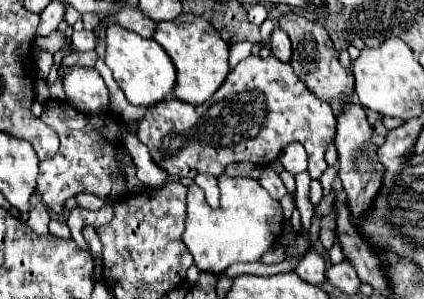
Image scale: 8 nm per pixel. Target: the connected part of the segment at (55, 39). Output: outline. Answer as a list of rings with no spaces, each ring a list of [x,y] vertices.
[[[55,30],[49,38],[35,38],[35,42],[33,42],[35,50],[45,48],[45,50],[49,50],[49,52],[57,52],[63,44],[65,44],[65,34],[57,32],[57,30]]]

